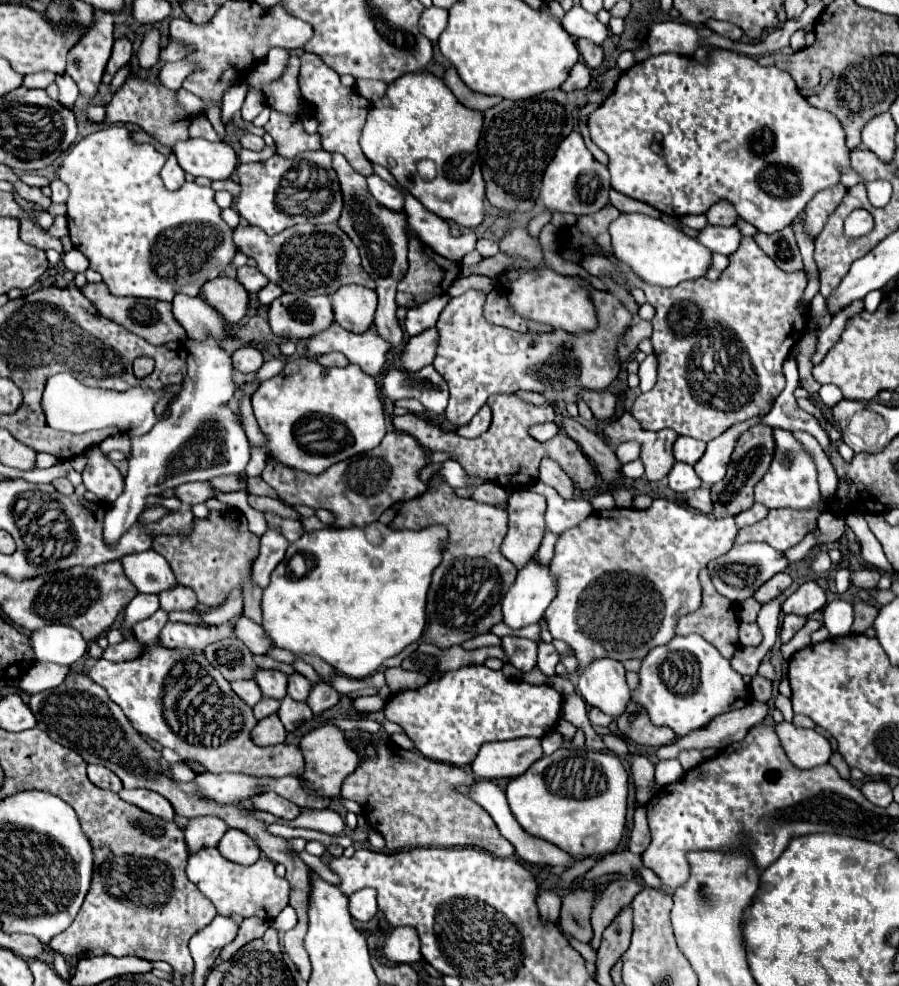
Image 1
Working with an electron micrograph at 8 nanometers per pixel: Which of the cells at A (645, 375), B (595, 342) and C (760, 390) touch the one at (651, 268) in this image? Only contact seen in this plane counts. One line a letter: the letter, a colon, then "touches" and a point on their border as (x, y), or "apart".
A: apart
B: apart
C: touches (671, 286)

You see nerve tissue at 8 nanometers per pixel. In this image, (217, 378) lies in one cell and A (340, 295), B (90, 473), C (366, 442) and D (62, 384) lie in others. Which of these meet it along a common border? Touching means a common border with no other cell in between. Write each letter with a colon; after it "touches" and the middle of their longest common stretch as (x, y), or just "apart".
A: apart
B: touches (121, 492)
C: touches (248, 461)
D: touches (148, 431)

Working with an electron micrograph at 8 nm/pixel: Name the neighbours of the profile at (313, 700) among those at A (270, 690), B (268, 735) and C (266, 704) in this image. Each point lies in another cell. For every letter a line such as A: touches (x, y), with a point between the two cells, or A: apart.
A: apart
B: apart
C: apart

